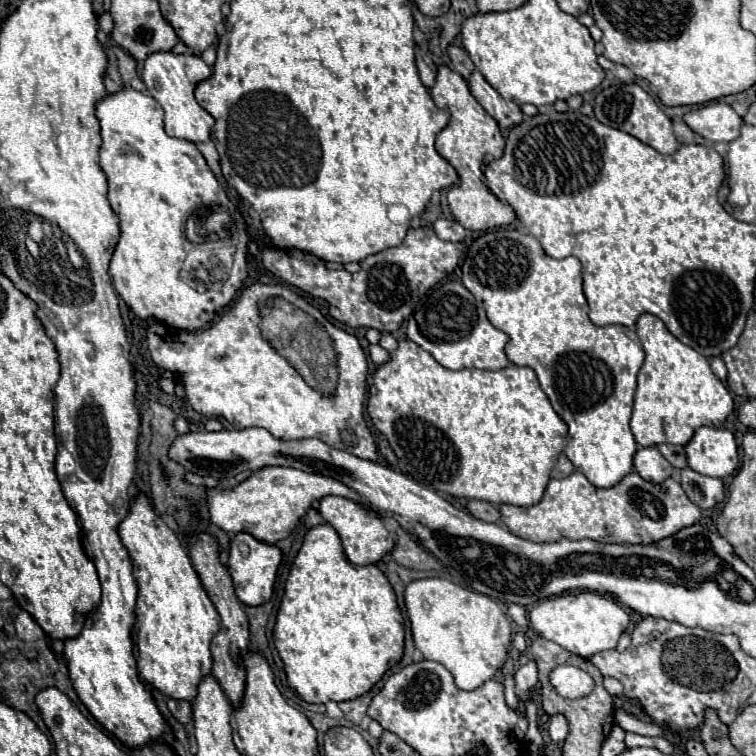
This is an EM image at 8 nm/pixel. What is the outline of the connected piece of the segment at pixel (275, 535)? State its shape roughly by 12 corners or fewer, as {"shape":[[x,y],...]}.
{"shape":[[268,466],[208,490],[212,522],[276,544],[314,500],[366,506],[330,476]]}

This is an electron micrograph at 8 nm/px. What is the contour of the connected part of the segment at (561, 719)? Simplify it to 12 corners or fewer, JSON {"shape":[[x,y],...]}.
{"shape":[[554,714],[548,728],[554,742],[562,742],[570,732],[564,714]]}

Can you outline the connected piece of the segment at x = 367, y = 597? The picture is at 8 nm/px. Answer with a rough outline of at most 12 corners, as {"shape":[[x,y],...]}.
{"shape":[[330,524],[292,562],[274,644],[306,702],[370,692],[402,660],[382,570]]}

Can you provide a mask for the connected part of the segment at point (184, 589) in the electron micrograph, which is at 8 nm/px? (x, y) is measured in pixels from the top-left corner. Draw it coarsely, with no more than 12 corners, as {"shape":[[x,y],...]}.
{"shape":[[138,494],[118,536],[138,584],[138,676],[192,700],[220,614]]}

